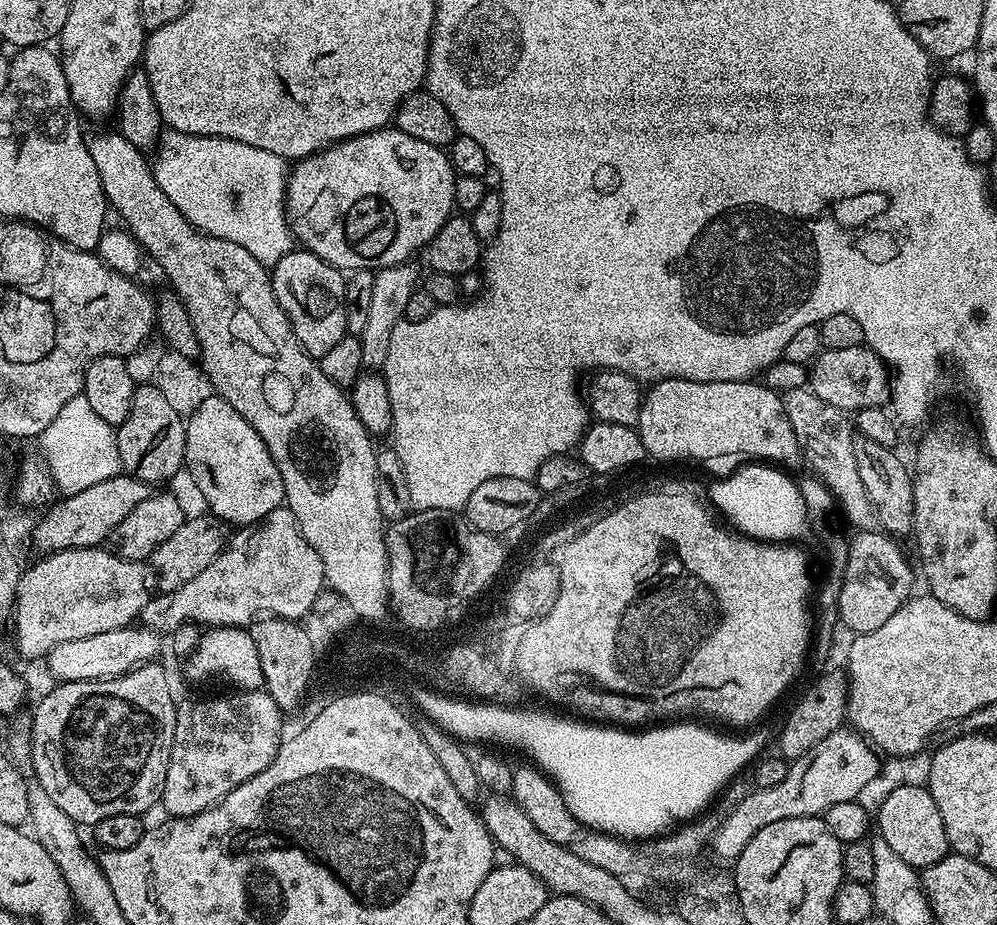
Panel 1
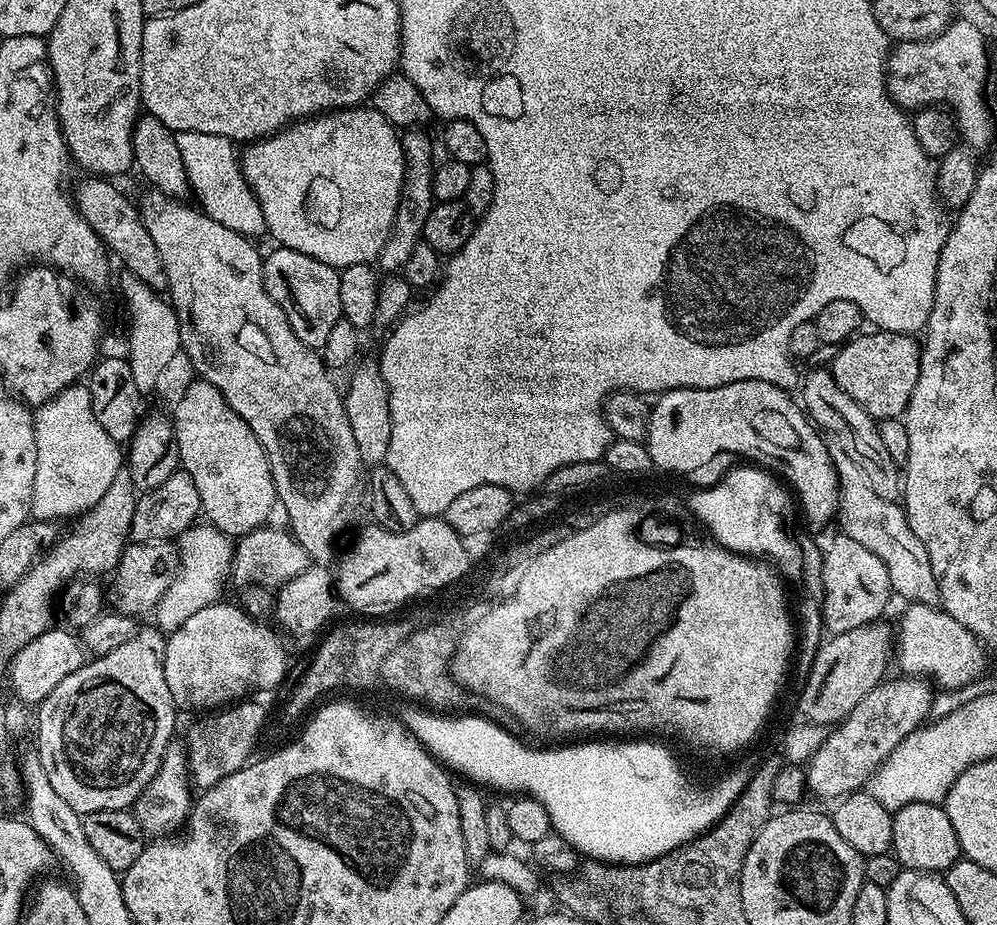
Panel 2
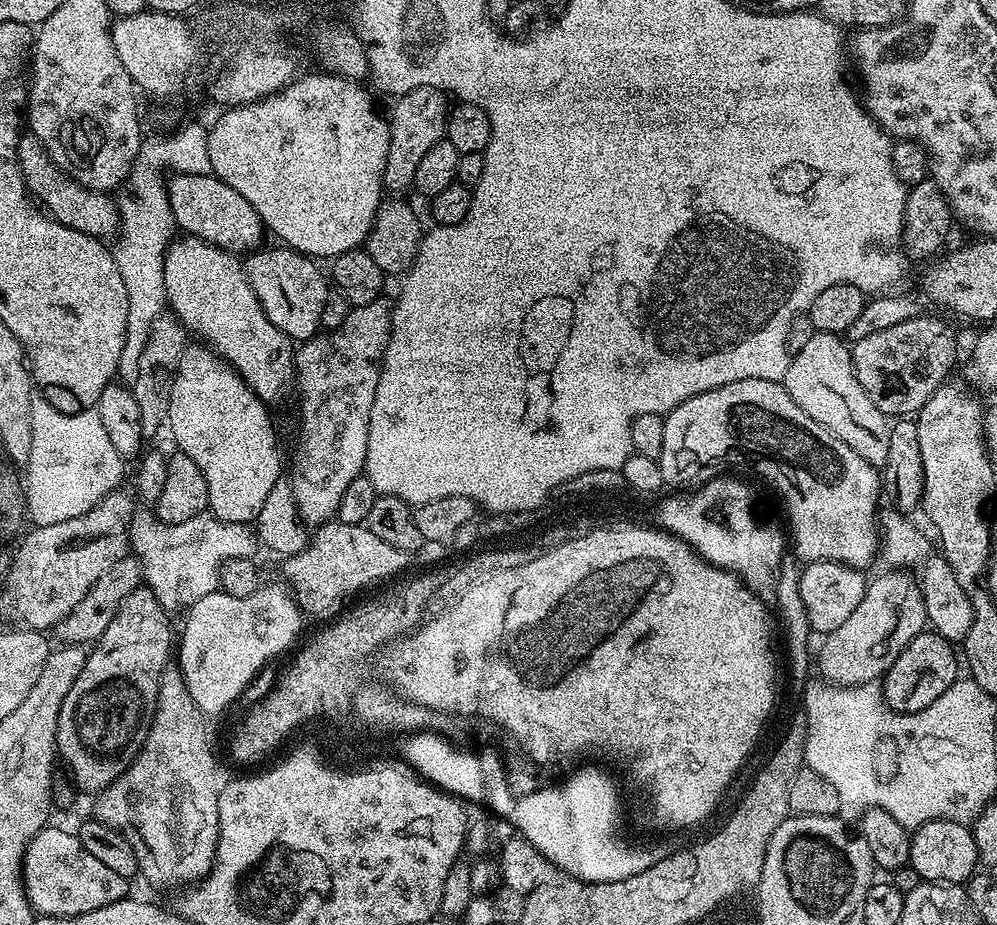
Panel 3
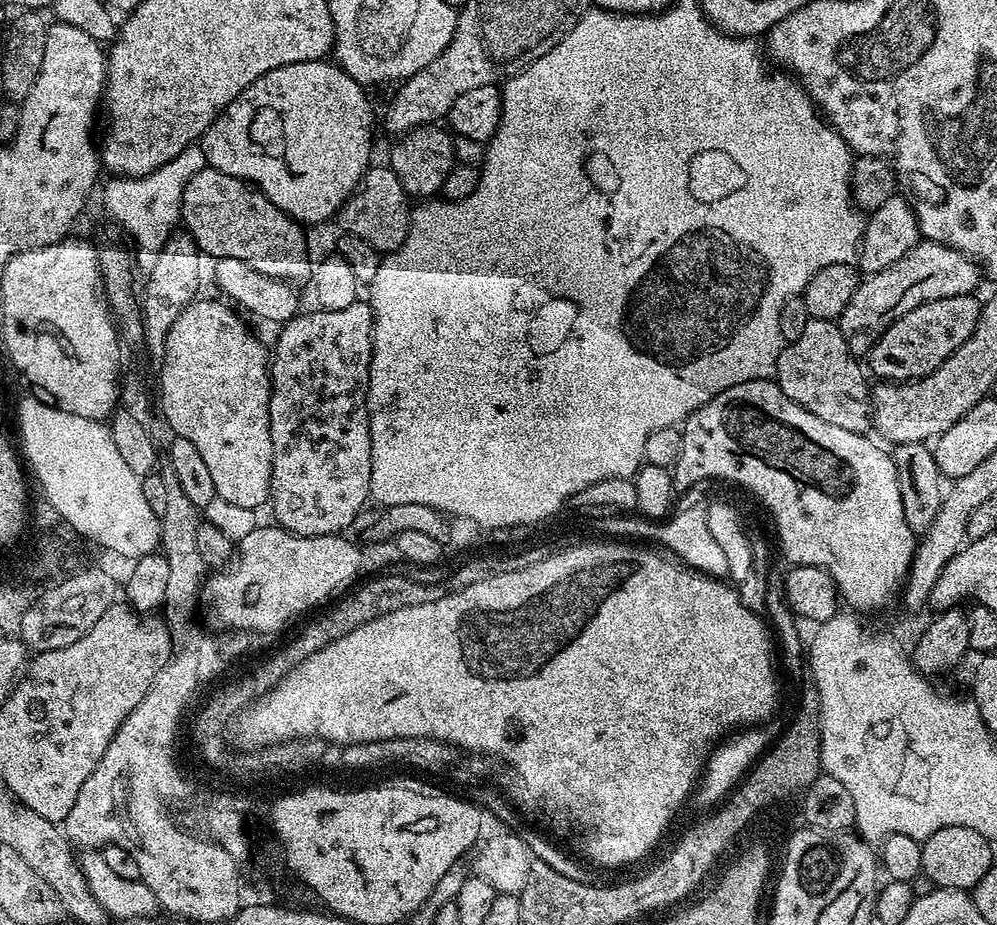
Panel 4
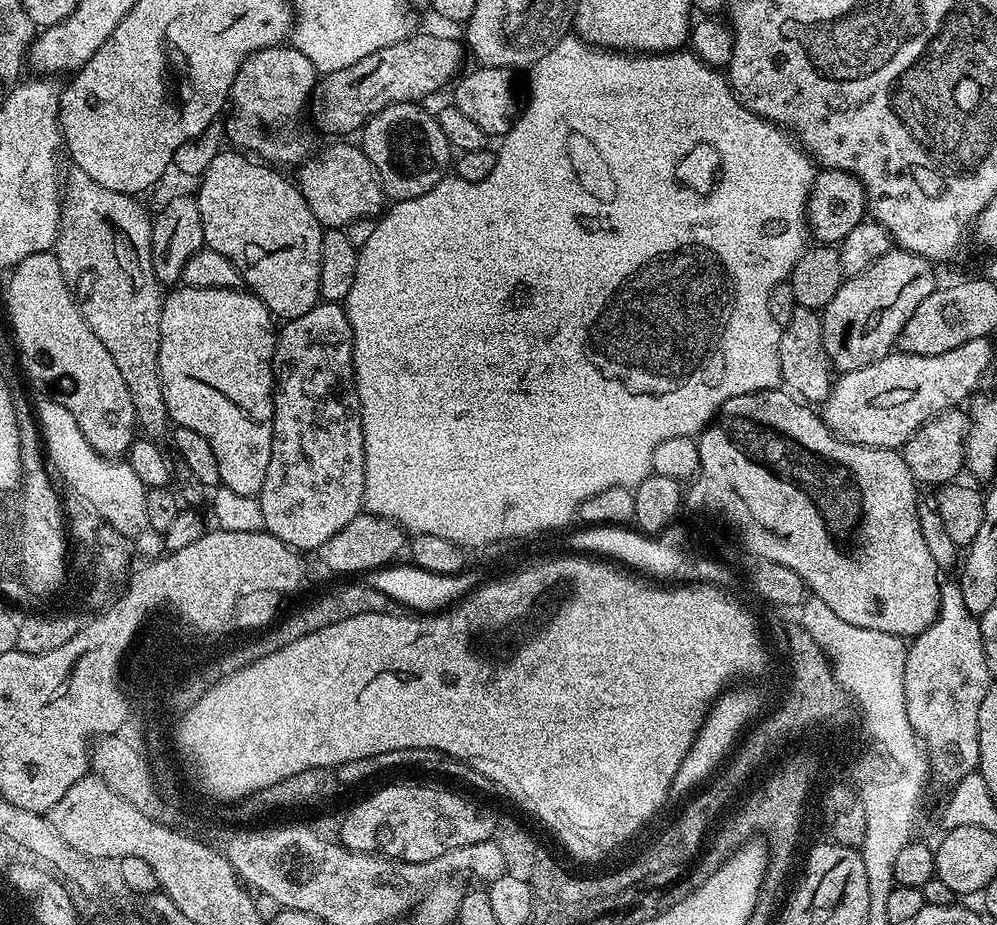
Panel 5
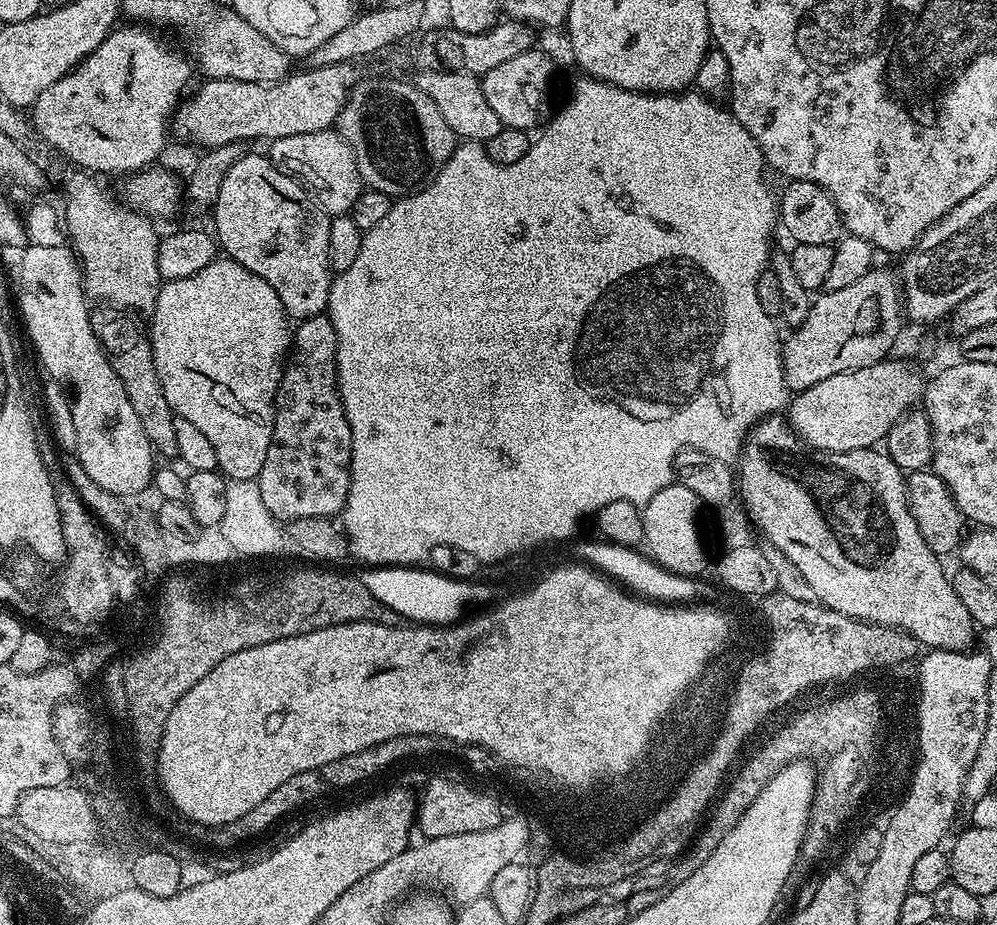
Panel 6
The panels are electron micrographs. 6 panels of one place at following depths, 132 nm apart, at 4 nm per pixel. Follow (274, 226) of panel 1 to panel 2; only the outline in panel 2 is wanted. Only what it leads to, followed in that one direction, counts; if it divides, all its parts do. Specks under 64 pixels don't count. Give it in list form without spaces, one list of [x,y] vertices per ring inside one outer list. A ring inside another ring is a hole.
[[[182,132],[182,138],[176,138],[176,141],[178,150],[182,150],[182,166],[186,170],[191,195],[200,199],[198,204],[204,213],[214,218],[214,222],[222,222],[222,226],[230,226],[230,230],[246,237],[263,237],[266,229],[262,206],[244,180],[237,145],[225,136],[214,138],[214,134],[197,132]]]

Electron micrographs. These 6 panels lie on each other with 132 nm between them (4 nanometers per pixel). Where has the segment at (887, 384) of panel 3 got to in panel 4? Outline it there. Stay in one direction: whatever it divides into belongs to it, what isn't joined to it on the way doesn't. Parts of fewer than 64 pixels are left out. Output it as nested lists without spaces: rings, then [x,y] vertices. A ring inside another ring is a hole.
[[[975,295],[955,296],[954,298],[938,298],[926,302],[922,306],[914,306],[914,310],[910,310],[910,314],[902,314],[902,318],[898,318],[891,324],[887,330],[878,338],[878,342],[866,354],[866,364],[870,369],[871,375],[880,382],[915,382],[921,376],[928,376],[934,370],[938,370],[938,366],[942,366],[942,362],[946,362],[946,358],[950,358],[960,349],[966,341],[976,332],[976,324],[980,321],[981,301]]]

